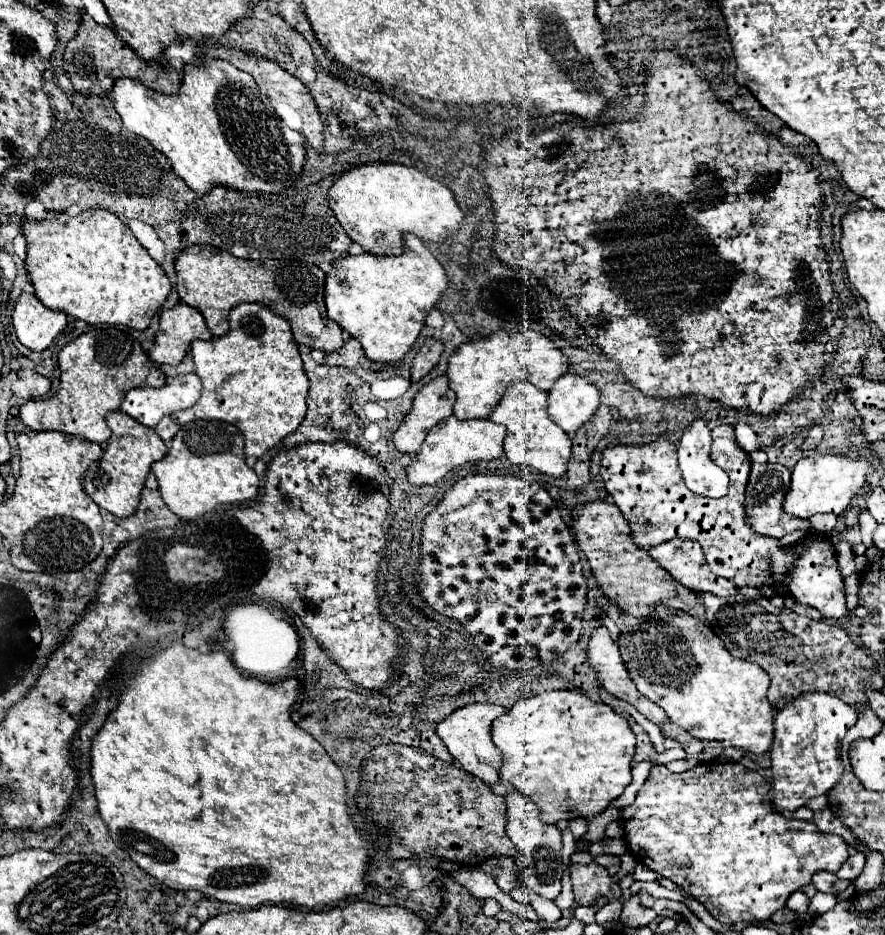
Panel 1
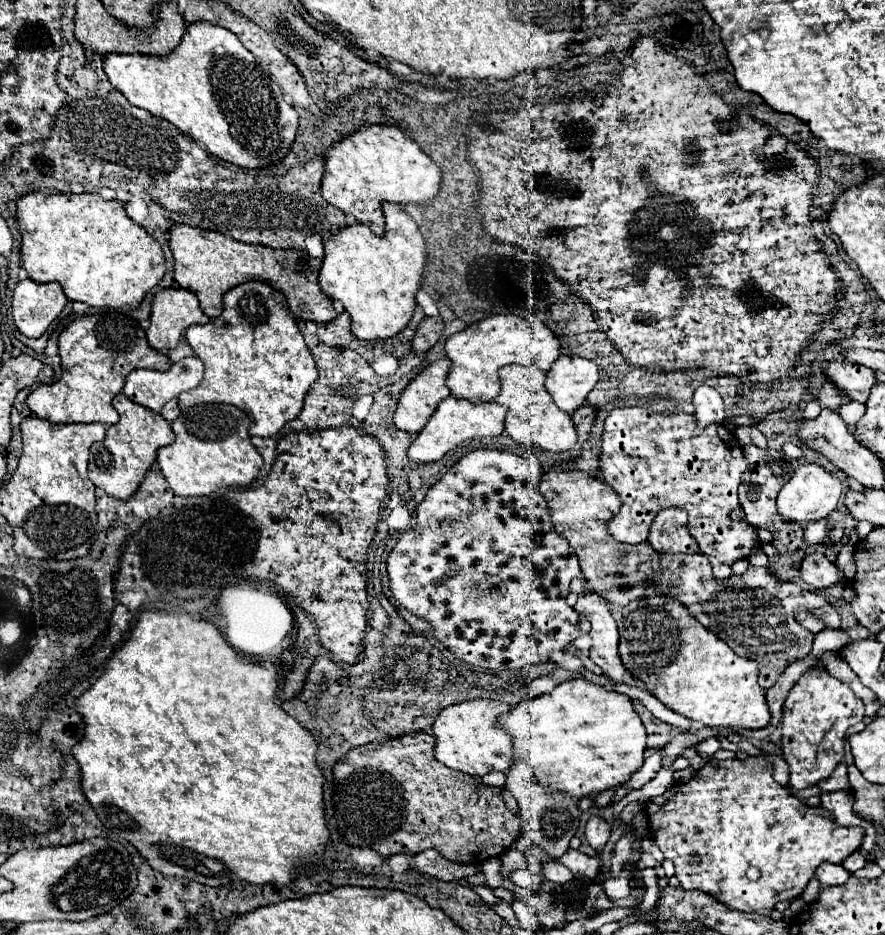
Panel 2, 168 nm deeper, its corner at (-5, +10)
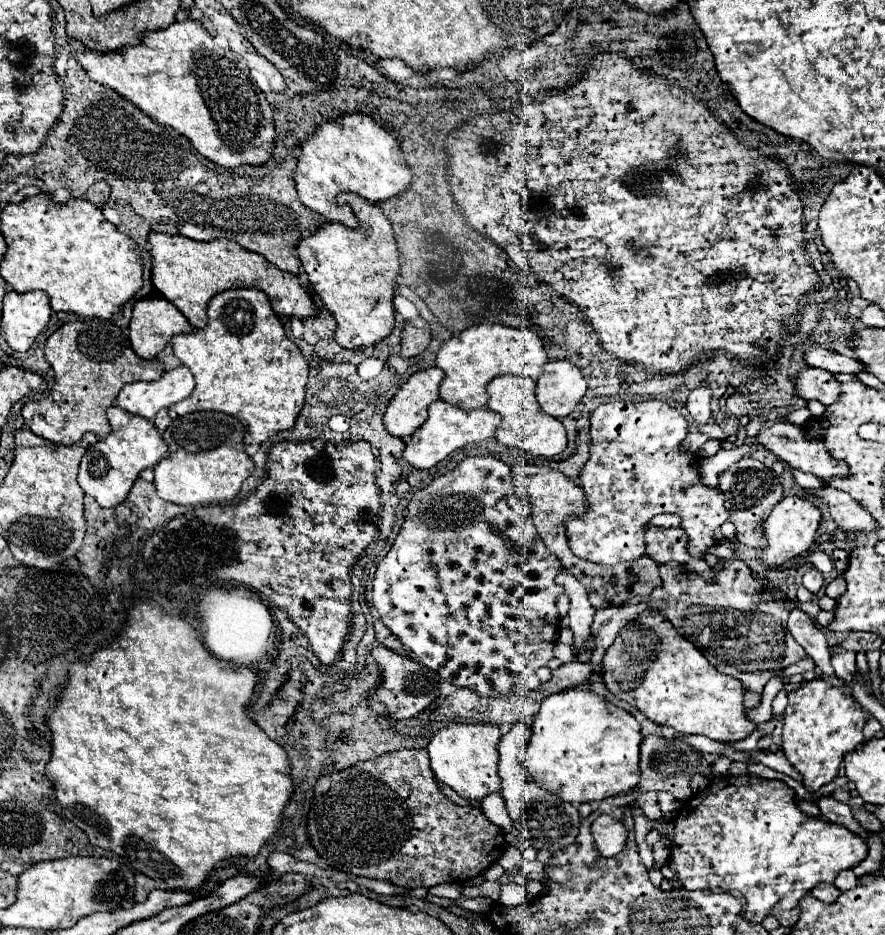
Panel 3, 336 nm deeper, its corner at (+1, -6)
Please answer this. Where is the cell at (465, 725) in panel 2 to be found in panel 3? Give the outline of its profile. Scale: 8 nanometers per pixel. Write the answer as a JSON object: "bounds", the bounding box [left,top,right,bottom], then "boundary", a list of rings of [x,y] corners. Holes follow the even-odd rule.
{"bounds":[427,724,501,800],"boundary":[[[451,724],[439,730],[427,746],[433,774],[437,776],[437,780],[453,788],[465,800],[481,800],[487,794],[499,792],[501,790],[501,778],[497,772],[499,738],[501,738],[499,726],[491,724]]]}

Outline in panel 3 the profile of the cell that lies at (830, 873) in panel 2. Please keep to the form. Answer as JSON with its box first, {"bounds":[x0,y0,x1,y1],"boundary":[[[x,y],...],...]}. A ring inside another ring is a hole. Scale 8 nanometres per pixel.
{"bounds":[811,884,839,904],"boundary":[[[817,884],[813,890],[811,890],[811,896],[815,896],[817,900],[825,902],[825,904],[833,904],[837,898],[839,898],[839,890],[833,886],[833,884]]]}

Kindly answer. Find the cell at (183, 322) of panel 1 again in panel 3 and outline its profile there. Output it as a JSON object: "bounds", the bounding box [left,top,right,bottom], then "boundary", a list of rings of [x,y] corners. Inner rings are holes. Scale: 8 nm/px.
{"bounds":[129,298,193,358],"boundary":[[[165,298],[137,300],[129,322],[129,342],[137,356],[155,358],[175,334],[193,332],[187,318]]]}

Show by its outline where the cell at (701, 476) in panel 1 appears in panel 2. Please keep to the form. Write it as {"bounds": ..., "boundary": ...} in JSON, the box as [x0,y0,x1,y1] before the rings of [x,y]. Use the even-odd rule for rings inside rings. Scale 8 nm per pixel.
{"bounds":[693,386,725,428],"boundary":[[[699,386],[693,394],[693,406],[695,406],[695,418],[697,418],[697,428],[707,428],[715,422],[725,420],[725,406],[719,396],[719,392],[711,386]]]}

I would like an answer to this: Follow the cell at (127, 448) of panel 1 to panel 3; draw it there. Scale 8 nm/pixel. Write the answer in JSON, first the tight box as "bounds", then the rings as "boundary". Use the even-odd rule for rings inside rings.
{"bounds":[79,406,169,508],"boundary":[[[119,406],[107,408],[107,418],[111,424],[111,434],[97,440],[91,448],[87,448],[79,468],[79,486],[85,494],[91,494],[103,508],[121,504],[127,498],[139,472],[149,466],[155,466],[159,460],[169,456],[167,444],[153,422],[129,414]]]}

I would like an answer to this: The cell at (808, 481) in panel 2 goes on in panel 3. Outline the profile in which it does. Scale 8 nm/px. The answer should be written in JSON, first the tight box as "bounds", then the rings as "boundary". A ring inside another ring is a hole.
{"bounds":[757,496,821,568],"boundary":[[[795,496],[783,498],[773,508],[769,518],[763,522],[767,544],[757,550],[757,560],[767,568],[775,568],[775,566],[783,566],[785,562],[793,560],[799,554],[803,554],[815,542],[815,532],[817,532],[819,520],[821,520],[821,510],[817,506],[813,506],[809,500],[795,498]]]}

